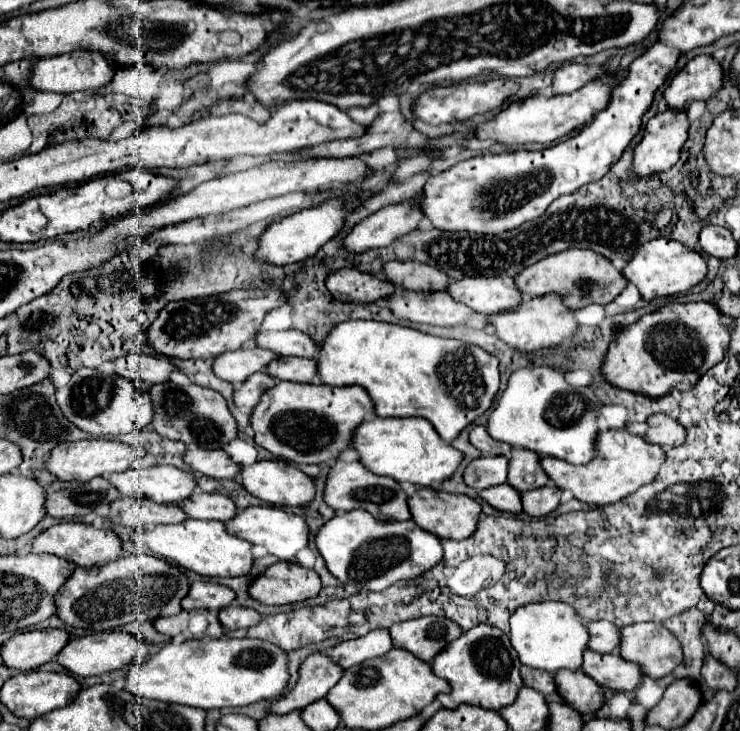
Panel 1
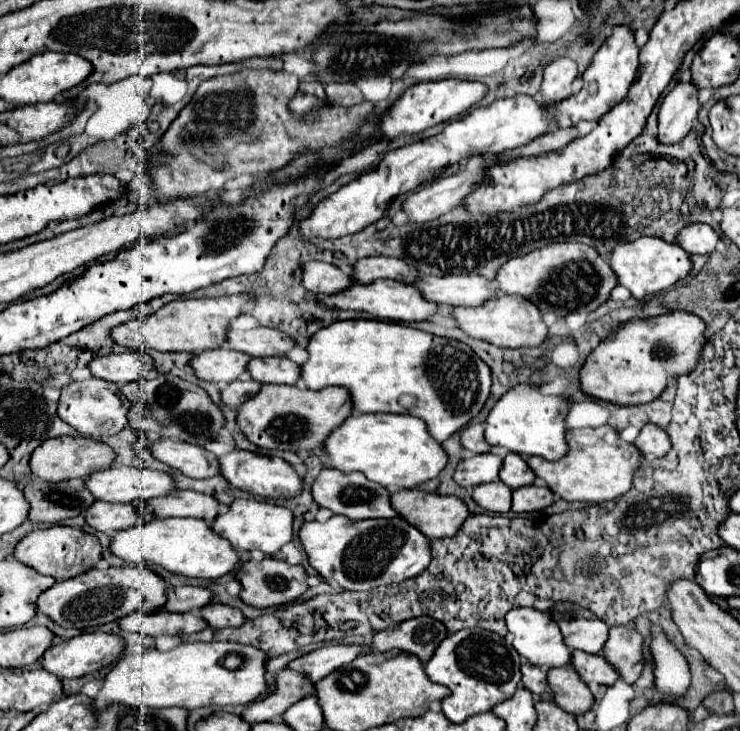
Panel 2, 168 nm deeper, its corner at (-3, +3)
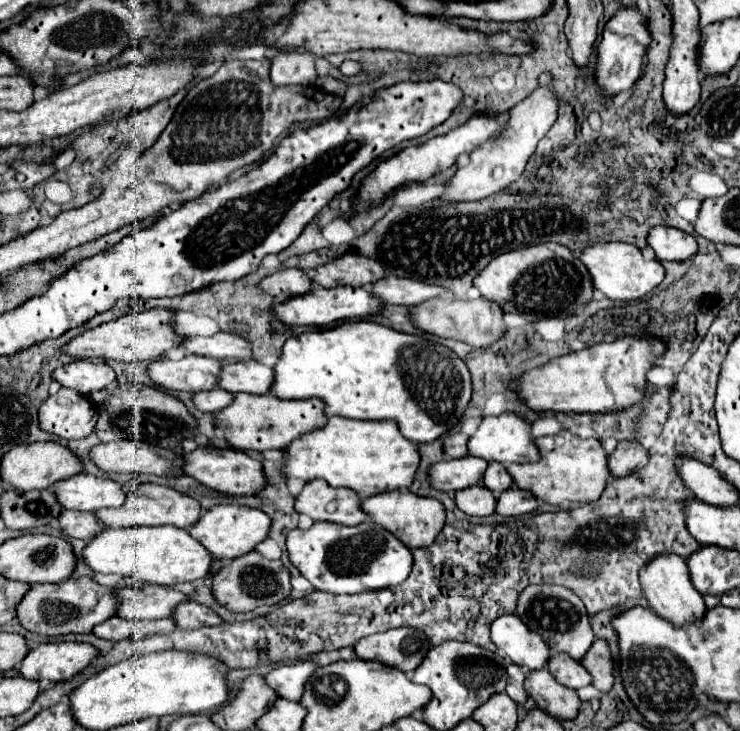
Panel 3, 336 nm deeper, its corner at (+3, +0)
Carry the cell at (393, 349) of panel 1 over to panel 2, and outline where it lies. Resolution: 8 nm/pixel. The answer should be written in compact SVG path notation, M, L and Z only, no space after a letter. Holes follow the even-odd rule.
M348 319L336 321L316 331L308 343L308 361L302 365L302 379L308 389L322 389L326 385L342 385L350 391L354 411L360 413L408 413L426 421L430 435L436 441L446 441L452 433L468 425L484 407L490 387L492 371L472 349L456 339L436 337L432 333L378 319ZM402 399L416 399L414 405L404 407Z

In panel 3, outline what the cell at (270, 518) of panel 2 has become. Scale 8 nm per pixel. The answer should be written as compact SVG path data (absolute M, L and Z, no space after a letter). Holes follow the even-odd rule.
M238 504L212 506L190 528L190 536L194 536L210 552L214 560L232 560L248 554L250 550L256 548L256 544L268 538L268 532L270 532L270 518L262 510Z

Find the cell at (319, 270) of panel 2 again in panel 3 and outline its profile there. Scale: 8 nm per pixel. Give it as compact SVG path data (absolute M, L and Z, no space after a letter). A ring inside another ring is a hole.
M284 268L284 270L278 270L278 272L262 278L258 286L266 294L270 294L276 302L286 302L288 298L302 296L304 292L310 292L312 280L302 270Z

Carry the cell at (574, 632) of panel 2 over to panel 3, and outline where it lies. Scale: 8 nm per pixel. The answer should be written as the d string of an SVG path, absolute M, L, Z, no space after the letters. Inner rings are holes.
M530 584L526 586L516 604L516 616L550 644L552 652L566 652L570 658L580 660L594 642L594 632L588 622L584 602L568 588L556 584Z

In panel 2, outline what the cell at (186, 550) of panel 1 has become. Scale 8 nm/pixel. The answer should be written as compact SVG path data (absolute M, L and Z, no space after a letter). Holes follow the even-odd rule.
M194 517L180 519L154 519L148 523L138 523L130 529L118 531L112 537L112 553L136 563L136 565L160 565L166 571L180 573L186 577L218 579L228 575L238 565L238 551L232 549L206 521Z

